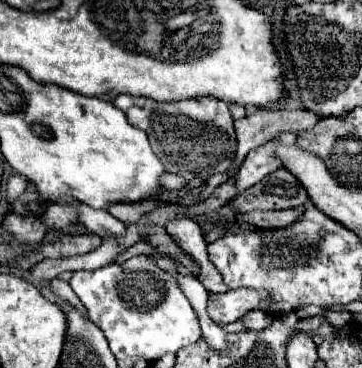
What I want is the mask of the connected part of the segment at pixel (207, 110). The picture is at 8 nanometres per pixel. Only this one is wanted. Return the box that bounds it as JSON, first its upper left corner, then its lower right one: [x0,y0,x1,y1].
[112,96,236,180]

